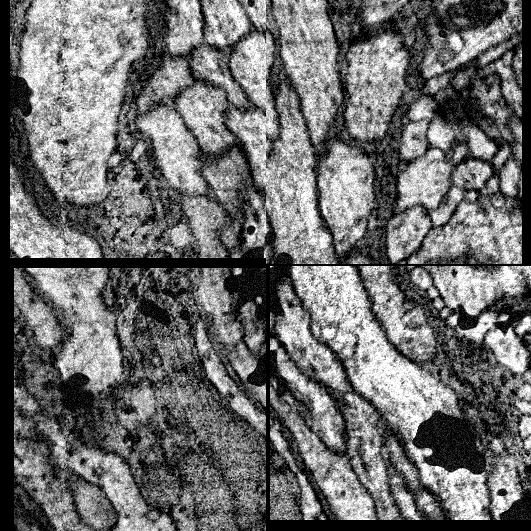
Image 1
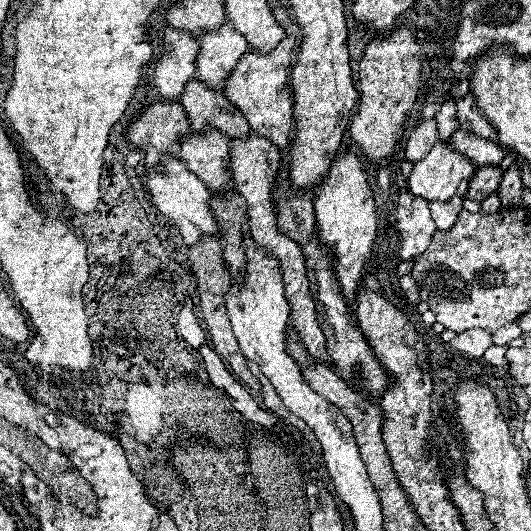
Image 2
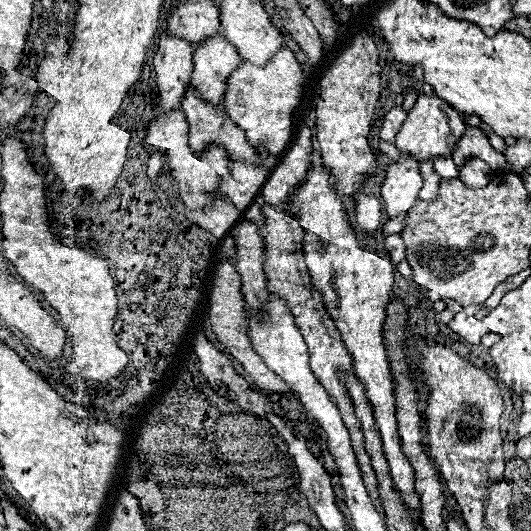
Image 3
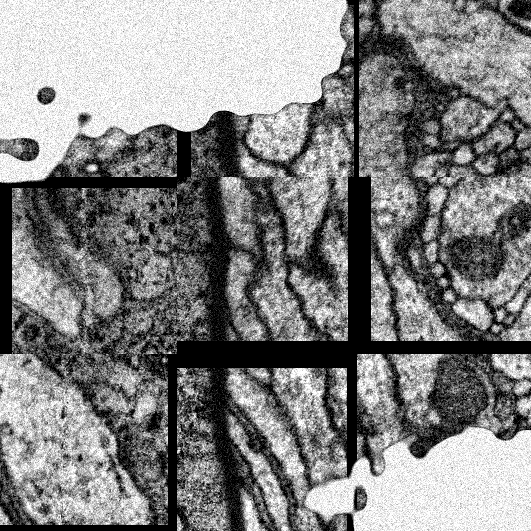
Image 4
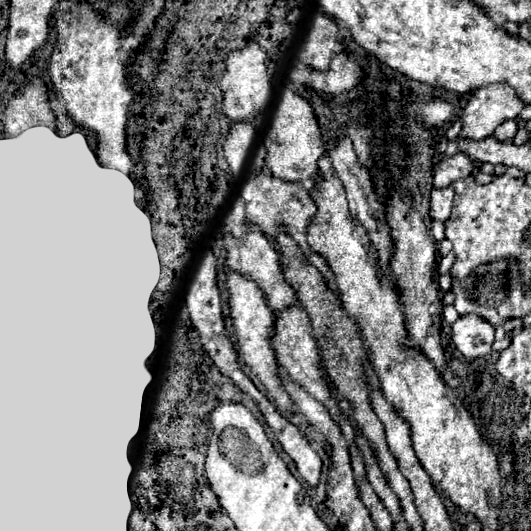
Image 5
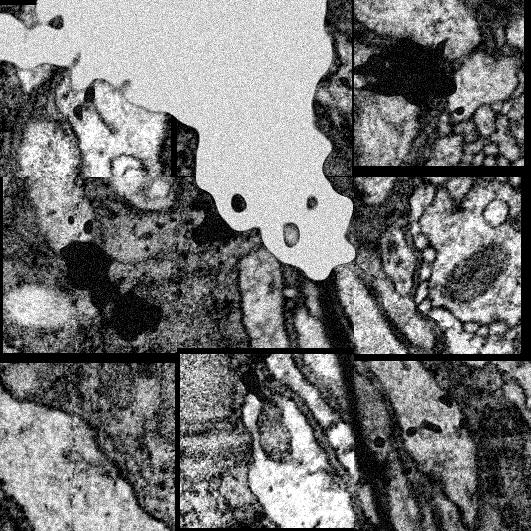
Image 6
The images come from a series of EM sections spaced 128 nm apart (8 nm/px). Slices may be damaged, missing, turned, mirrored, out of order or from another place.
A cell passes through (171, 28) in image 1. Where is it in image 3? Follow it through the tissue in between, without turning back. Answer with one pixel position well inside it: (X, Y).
(174, 61)

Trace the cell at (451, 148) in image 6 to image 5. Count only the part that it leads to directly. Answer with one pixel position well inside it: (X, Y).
(456, 167)

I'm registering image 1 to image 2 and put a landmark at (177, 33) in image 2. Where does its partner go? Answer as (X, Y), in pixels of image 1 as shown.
(193, 13)

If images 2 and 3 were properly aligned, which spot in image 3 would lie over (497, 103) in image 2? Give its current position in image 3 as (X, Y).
(456, 82)

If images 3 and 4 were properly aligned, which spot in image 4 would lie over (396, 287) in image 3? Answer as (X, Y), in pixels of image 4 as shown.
(390, 264)

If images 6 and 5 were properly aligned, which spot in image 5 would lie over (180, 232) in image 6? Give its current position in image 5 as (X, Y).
(175, 243)

